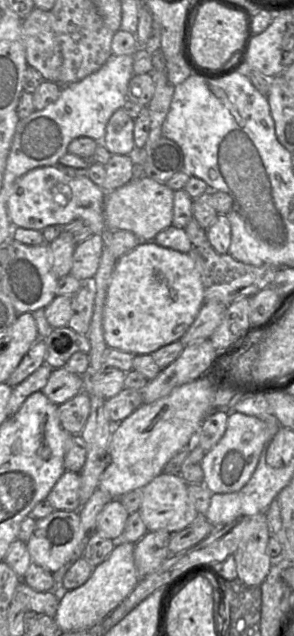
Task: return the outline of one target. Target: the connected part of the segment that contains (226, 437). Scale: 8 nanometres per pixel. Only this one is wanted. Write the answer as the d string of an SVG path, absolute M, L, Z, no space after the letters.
M234 410L227 412L227 428L213 449L206 452L202 460L204 485L211 493L232 493L241 490L252 477L264 444L270 438L268 424L254 416Z

